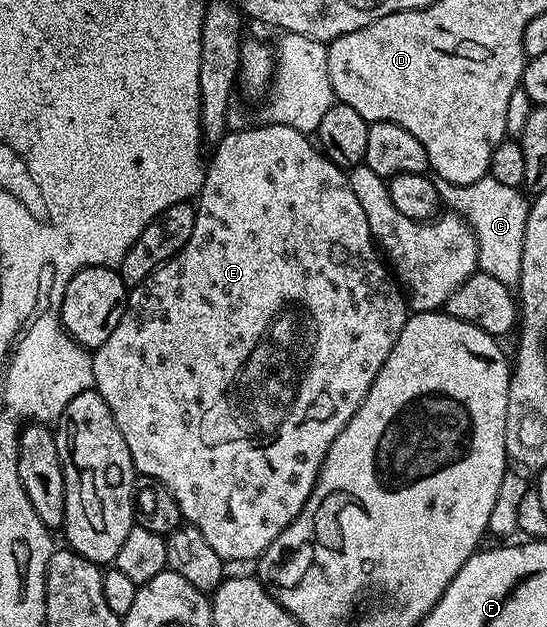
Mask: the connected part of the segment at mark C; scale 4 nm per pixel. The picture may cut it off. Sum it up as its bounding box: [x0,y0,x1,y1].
[431,174,530,287]

